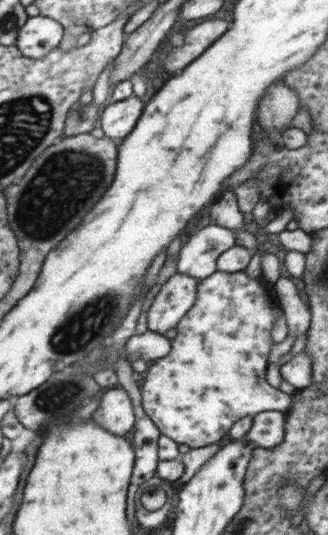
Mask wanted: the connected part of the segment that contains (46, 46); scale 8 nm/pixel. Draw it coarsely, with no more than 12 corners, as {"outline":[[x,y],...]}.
{"outline":[[28,17],[16,46],[42,58],[62,42],[63,26],[50,17]]}

